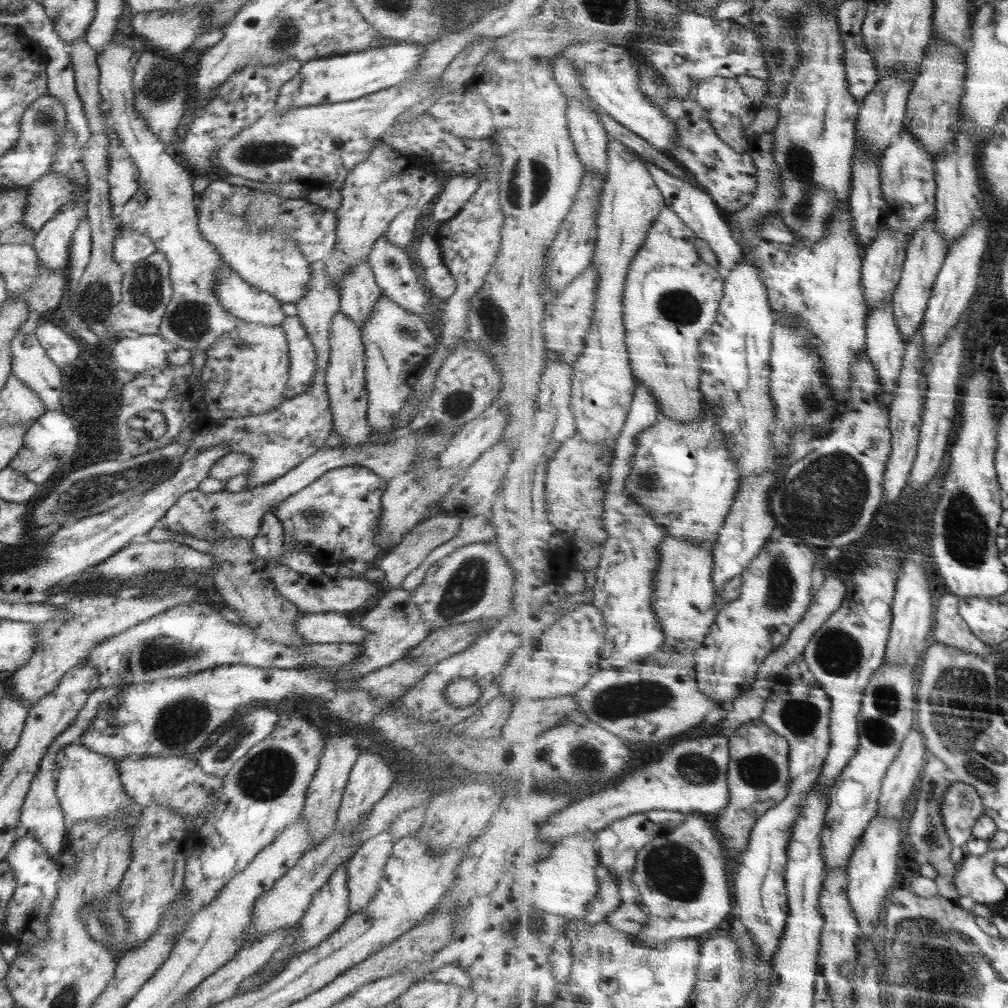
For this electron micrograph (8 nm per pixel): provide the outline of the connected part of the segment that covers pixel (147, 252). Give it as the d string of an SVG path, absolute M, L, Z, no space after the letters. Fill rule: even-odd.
M120 230L113 240L114 260L136 264L139 260L149 257L157 248L148 236L135 230Z

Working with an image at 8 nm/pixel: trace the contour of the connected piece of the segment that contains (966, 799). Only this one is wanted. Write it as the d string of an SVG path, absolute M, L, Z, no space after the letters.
M964 781L955 782L943 798L943 817L955 846L966 848L974 839L974 826L985 814L985 800L979 790Z

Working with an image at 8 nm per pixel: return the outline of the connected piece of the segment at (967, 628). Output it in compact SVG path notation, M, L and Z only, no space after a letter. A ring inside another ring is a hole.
M948 594L940 600L935 612L936 626L933 641L960 648L964 652L978 655L992 655L996 650L978 637L971 625L961 615L961 596Z

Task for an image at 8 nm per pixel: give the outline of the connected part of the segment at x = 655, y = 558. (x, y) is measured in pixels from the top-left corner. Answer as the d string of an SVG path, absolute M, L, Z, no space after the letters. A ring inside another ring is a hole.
M638 380L637 394L633 402L624 432L617 440L617 451L611 464L606 497L606 512L603 516L609 539L602 544L604 555L596 568L594 604L602 609L608 625L606 646L603 650L603 666L622 669L630 665L644 664L666 644L666 630L655 611L653 596L656 573L661 561L660 545L671 538L666 530L647 509L633 499L627 489L627 478L631 473L633 456L637 451L637 438L650 426L657 424L662 416L657 396L641 380Z

